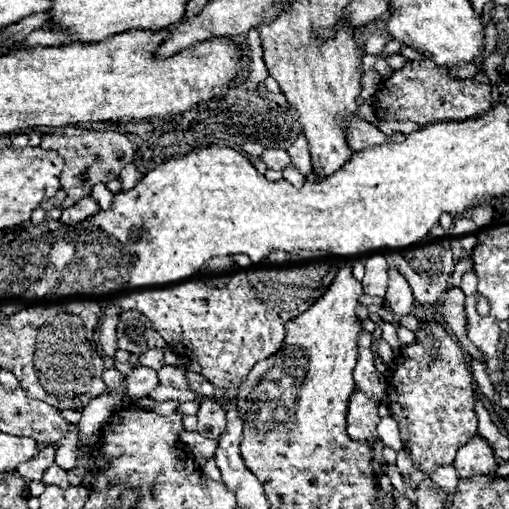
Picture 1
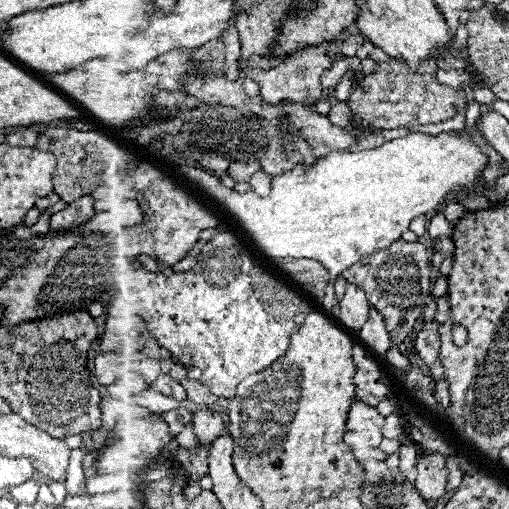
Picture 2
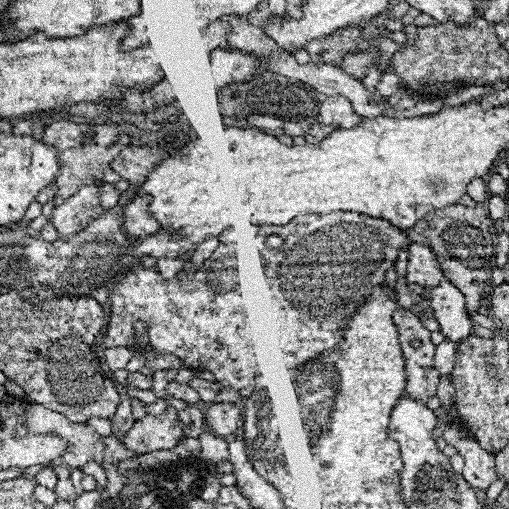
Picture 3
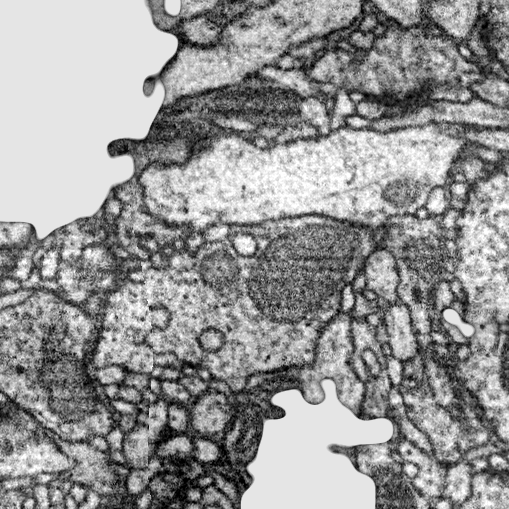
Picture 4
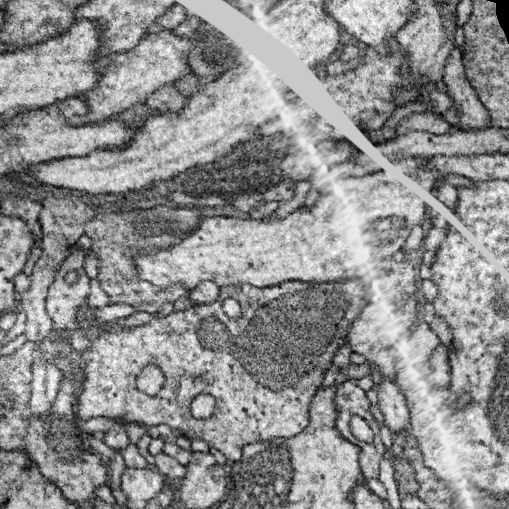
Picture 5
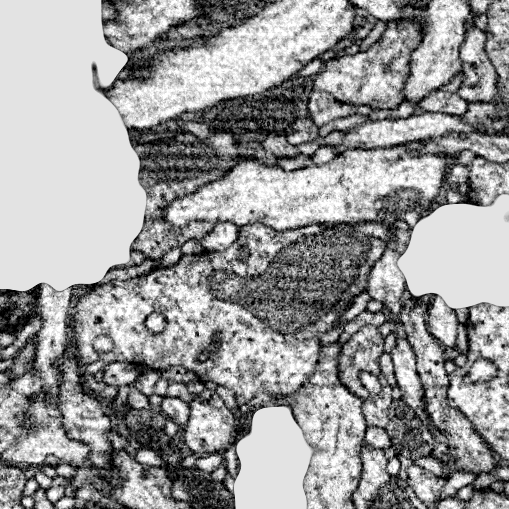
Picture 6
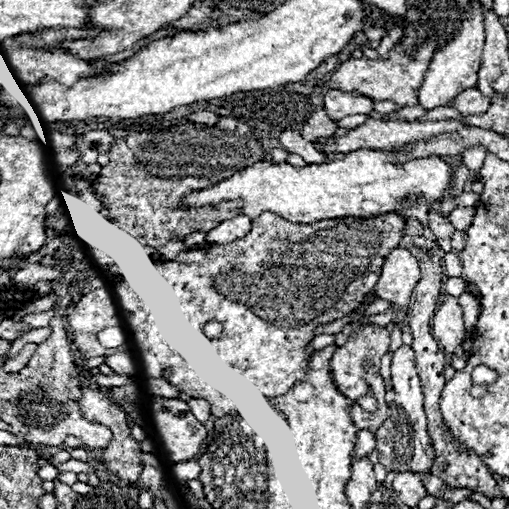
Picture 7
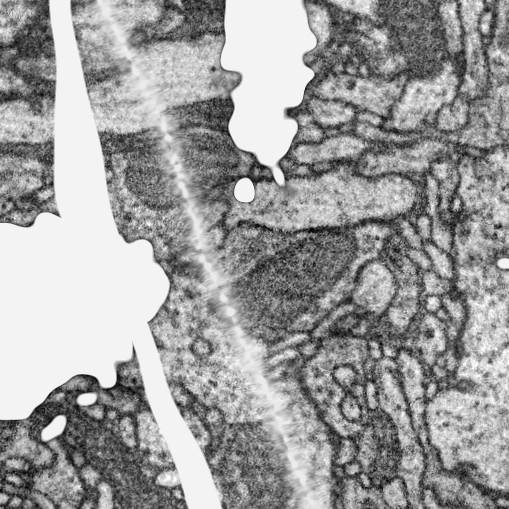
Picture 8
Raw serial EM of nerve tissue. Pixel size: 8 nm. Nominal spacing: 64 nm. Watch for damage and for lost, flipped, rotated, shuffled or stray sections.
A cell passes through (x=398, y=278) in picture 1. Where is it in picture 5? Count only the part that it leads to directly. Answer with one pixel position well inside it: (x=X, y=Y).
(x=396, y=414)

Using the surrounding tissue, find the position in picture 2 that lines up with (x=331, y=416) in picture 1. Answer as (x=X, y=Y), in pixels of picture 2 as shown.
(x=327, y=421)

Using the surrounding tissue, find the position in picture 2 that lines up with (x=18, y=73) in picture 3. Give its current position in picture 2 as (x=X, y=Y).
(x=13, y=83)

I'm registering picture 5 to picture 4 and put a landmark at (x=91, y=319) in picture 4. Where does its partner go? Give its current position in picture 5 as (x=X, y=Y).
(x=81, y=368)

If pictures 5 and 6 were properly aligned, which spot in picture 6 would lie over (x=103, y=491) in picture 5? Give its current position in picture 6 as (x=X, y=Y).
(x=106, y=431)

